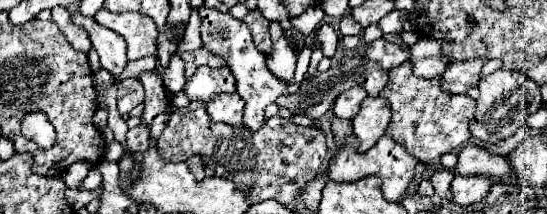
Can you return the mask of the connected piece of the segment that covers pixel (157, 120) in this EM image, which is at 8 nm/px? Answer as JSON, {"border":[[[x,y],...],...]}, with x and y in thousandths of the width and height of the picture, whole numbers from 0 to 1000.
{"border":[[[265,336],[258,346],[258,393],[265,411],[265,523],[258,542],[258,570],[265,589],[272,589],[276,607],[276,664],[287,664],[294,645],[294,617],[302,607],[305,570],[309,570],[309,449],[305,421],[298,402],[298,383],[280,346],[280,336]]]}

